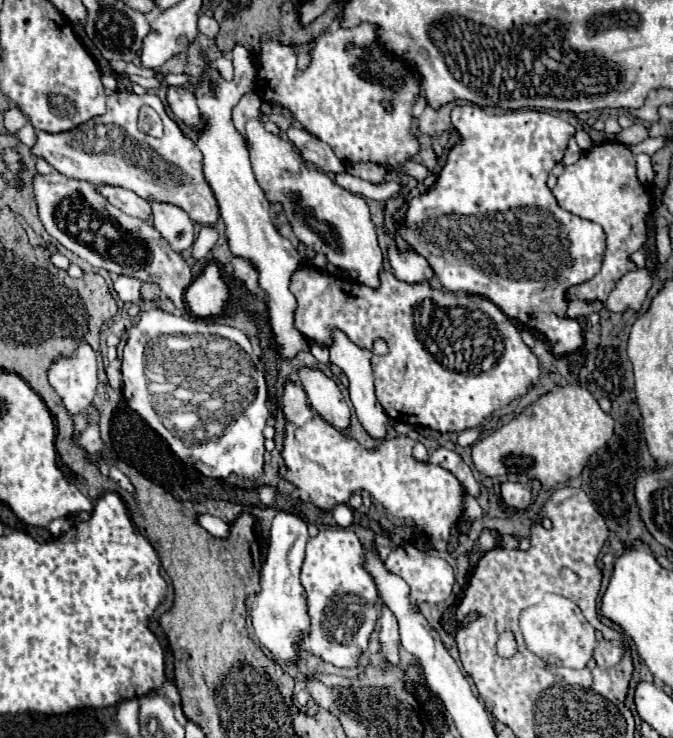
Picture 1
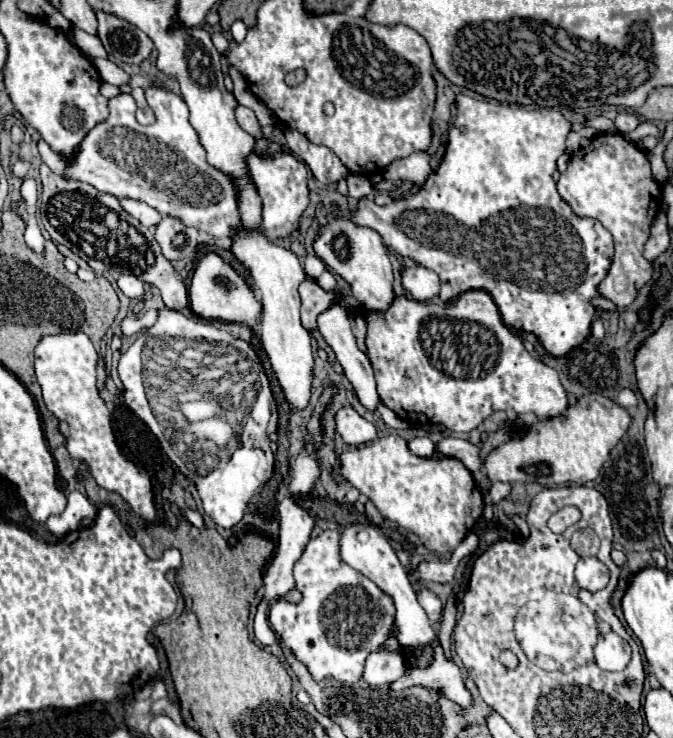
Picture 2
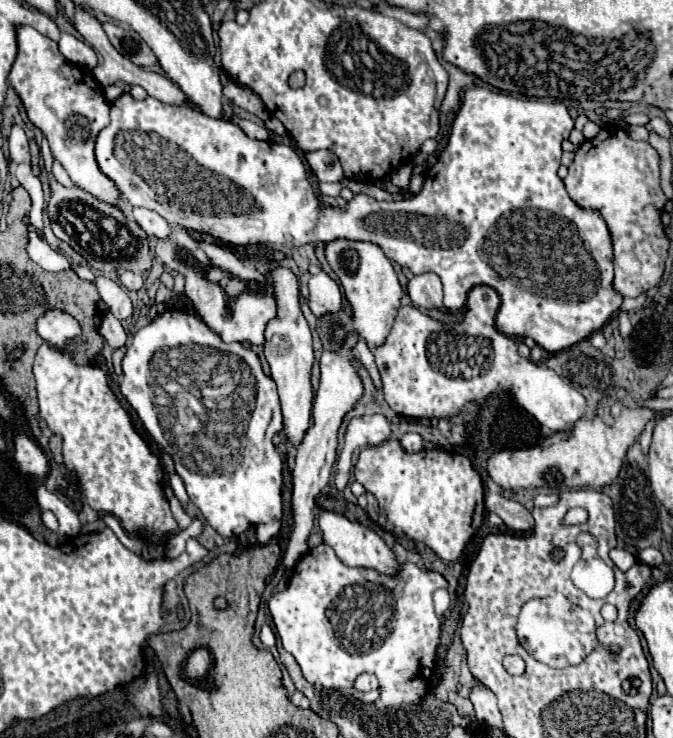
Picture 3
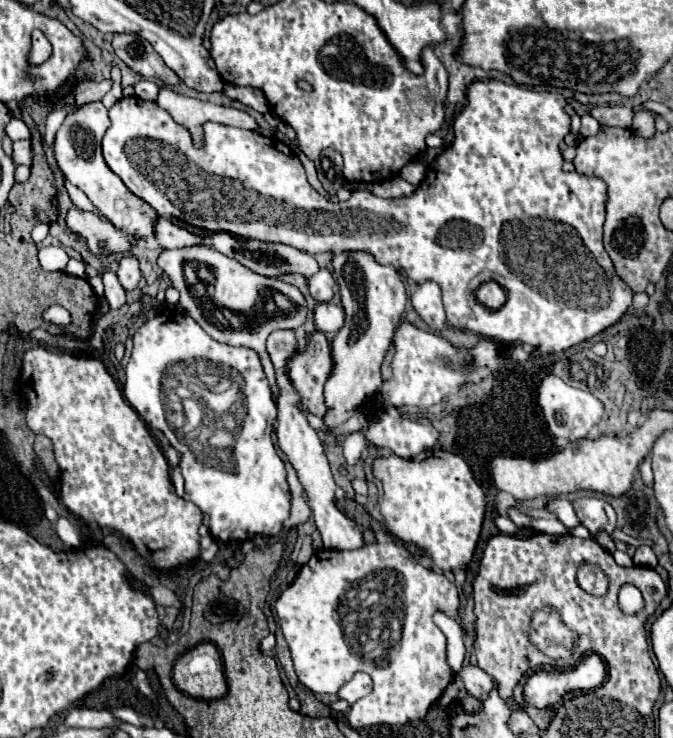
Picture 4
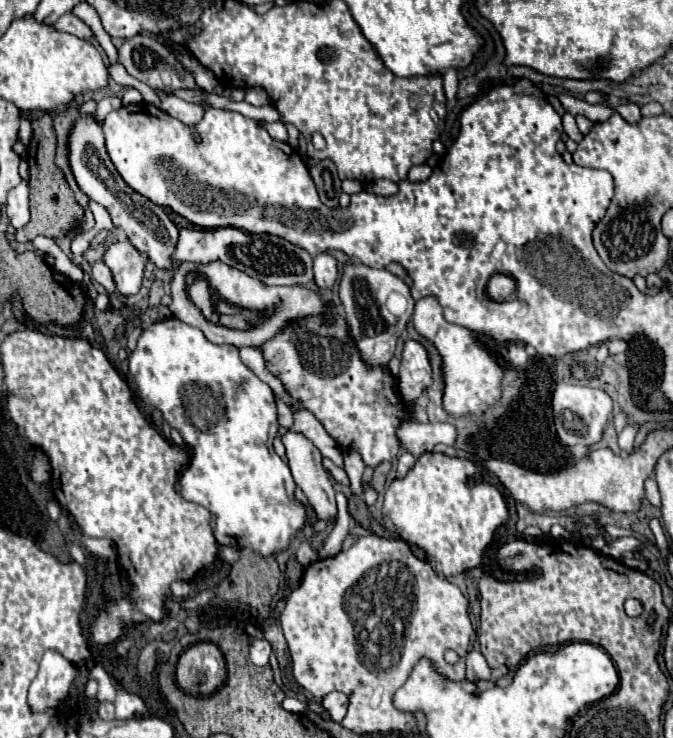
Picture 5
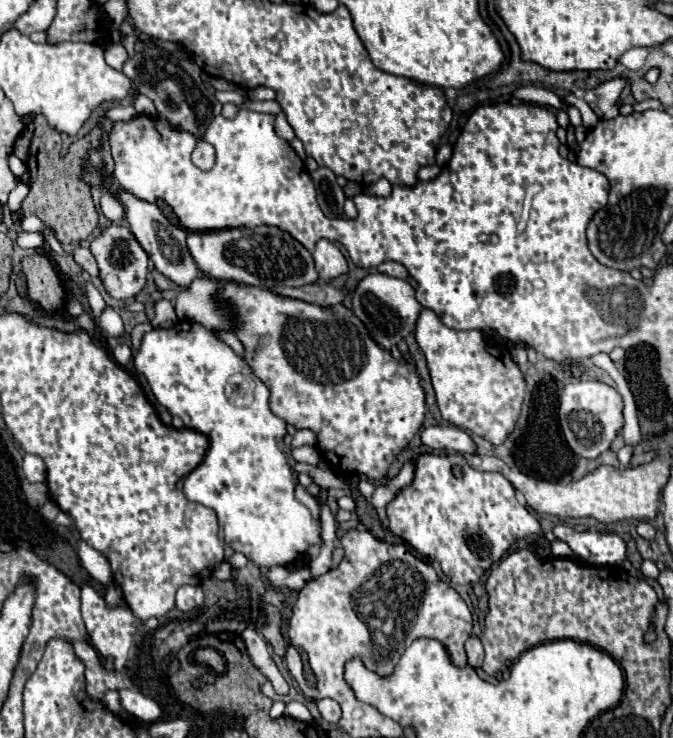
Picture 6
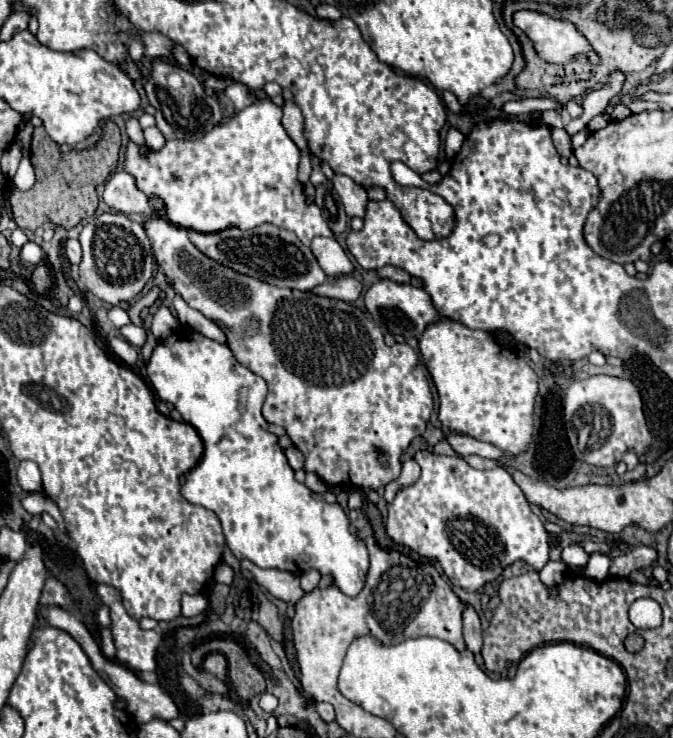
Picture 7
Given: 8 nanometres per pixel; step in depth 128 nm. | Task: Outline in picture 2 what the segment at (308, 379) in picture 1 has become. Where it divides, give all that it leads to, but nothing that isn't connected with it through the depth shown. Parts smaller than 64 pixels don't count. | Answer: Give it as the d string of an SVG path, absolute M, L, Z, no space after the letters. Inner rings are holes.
M342 406L336 412L334 420L336 420L338 434L350 446L364 444L376 438L376 428L370 422L366 422L362 416L358 416L356 410L352 410L352 406Z

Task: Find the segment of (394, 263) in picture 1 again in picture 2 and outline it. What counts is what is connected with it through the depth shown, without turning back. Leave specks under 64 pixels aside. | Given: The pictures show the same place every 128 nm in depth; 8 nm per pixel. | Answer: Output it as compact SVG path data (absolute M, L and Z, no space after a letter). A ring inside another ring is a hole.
M412 266L412 268L402 268L402 286L410 294L410 298L426 302L432 300L438 290L440 290L440 278L434 270L426 266Z

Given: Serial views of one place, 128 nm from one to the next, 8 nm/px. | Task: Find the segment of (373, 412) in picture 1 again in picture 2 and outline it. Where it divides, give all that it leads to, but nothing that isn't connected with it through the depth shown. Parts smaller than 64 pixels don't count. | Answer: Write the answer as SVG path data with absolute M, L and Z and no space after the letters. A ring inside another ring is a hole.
M324 270L324 274L322 274L316 282L318 282L322 288L328 288L328 290L338 292L336 304L334 304L332 308L328 308L328 312L322 312L322 314L318 316L318 332L322 334L322 338L326 340L326 344L334 350L336 360L340 362L340 366L344 368L346 378L348 378L350 384L354 386L360 404L362 404L366 410L374 412L374 410L378 408L378 404L380 404L380 398L378 398L378 392L376 392L376 382L374 382L374 370L372 370L372 364L370 364L368 356L366 356L366 354L358 348L358 344L356 344L356 338L354 338L354 334L352 334L352 328L350 328L348 312L346 312L346 308L344 308L344 300L342 300L342 296L340 296L340 290L338 290L338 286L336 286L336 280L334 280L334 276L332 276L330 270Z

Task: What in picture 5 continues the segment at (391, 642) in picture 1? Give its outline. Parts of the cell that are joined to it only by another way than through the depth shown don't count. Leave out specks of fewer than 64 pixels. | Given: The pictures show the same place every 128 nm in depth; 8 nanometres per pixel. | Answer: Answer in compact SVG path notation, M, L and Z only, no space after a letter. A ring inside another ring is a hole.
M330 692L328 696L324 696L322 704L330 712L332 720L342 722L342 718L346 716L346 710L348 710L348 700L350 700L350 696L344 692Z

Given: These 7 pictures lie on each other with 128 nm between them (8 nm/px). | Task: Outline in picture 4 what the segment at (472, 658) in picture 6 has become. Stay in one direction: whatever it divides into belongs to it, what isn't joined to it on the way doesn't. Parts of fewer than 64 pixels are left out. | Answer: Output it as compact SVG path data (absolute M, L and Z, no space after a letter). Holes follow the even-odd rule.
M466 666L466 668L462 668L462 670L460 670L460 676L462 676L464 686L466 686L466 692L468 692L470 696L474 696L474 698L480 700L480 702L484 702L484 700L490 696L490 692L492 692L492 688L494 688L494 682L492 682L492 678L490 678L486 672L482 672L478 666Z

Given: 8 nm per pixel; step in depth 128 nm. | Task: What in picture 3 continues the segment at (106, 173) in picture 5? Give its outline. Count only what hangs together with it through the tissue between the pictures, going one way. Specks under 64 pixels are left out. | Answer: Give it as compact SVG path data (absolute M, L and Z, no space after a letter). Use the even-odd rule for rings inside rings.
M18 26L16 40L18 56L8 74L8 82L20 96L30 122L42 130L54 158L64 166L76 186L100 200L118 204L116 188L112 188L112 182L96 168L96 160L92 156L94 140L110 120L110 104L104 98L102 88L96 84L92 70L66 60L58 50L58 42L30 26Z

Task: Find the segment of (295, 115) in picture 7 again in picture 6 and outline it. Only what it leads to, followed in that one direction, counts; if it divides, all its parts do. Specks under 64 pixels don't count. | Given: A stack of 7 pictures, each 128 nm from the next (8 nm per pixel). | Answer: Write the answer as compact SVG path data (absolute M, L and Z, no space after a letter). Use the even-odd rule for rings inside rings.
M282 112L276 116L276 124L274 124L274 128L276 128L276 134L278 134L280 138L284 138L284 140L288 140L288 142L294 140L294 132L292 132L290 124L284 120L284 114L282 114Z

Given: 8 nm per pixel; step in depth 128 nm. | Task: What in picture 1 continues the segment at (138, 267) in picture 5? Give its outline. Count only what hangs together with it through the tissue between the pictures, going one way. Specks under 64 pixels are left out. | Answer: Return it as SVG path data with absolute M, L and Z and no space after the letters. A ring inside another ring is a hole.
M118 276L114 280L114 290L124 304L134 304L140 300L140 286L142 286L142 280L130 278L130 276Z

